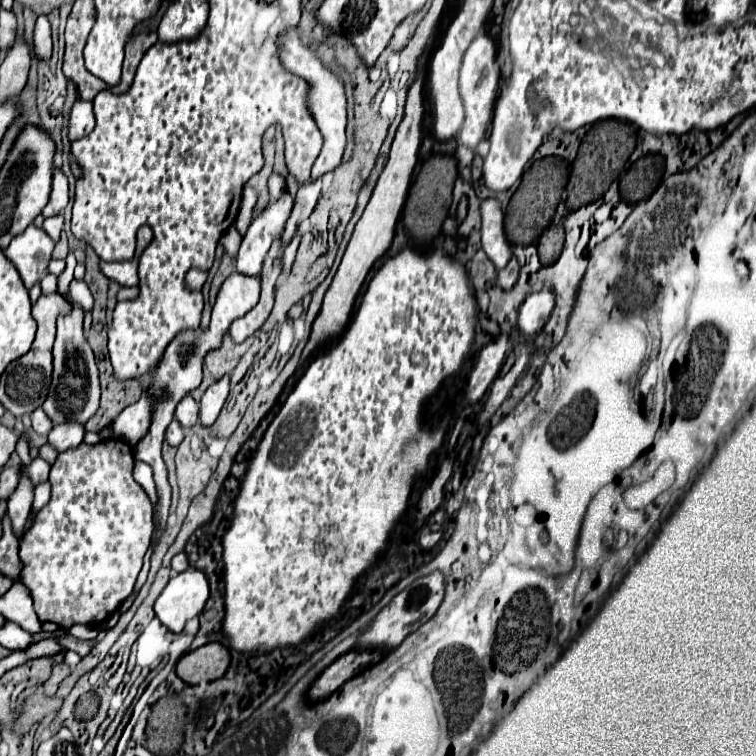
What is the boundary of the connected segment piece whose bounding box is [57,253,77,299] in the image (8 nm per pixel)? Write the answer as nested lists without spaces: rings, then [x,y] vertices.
[[[69,253],[67,259],[65,259],[65,263],[67,263],[67,265],[65,265],[65,271],[57,277],[57,291],[59,291],[61,297],[67,299],[67,289],[69,289],[69,283],[73,281],[73,269],[75,269],[75,265],[77,265],[75,255]]]

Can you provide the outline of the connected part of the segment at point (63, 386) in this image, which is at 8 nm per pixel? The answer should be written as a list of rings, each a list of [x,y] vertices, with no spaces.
[[[67,299],[71,303],[71,311],[67,315],[57,317],[57,335],[55,335],[55,345],[53,345],[53,375],[51,375],[51,389],[49,395],[43,403],[43,411],[53,423],[67,423],[67,421],[77,421],[77,423],[87,423],[89,417],[99,407],[99,373],[97,373],[97,363],[93,357],[93,351],[83,335],[83,309]]]

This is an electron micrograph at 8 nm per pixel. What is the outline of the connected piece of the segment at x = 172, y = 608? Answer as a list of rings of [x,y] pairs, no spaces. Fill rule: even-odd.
[[[189,567],[169,579],[155,601],[155,615],[171,633],[181,633],[185,623],[201,613],[207,599],[209,583],[205,573]]]

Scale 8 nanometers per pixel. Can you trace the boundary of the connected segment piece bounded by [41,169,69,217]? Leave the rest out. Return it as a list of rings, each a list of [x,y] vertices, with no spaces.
[[[53,169],[53,183],[51,183],[51,197],[49,197],[49,203],[45,205],[43,209],[43,217],[53,217],[53,215],[59,215],[65,205],[69,201],[69,183],[67,183],[67,177],[63,175],[61,169]]]

